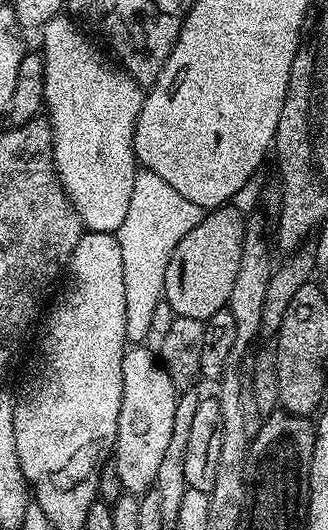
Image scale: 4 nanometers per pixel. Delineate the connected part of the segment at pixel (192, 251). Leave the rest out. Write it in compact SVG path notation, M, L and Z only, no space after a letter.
M224 205L204 214L201 225L181 237L169 257L163 290L163 298L175 315L206 321L227 306L237 268L241 266L241 241L245 241L246 224L244 212L233 205Z

